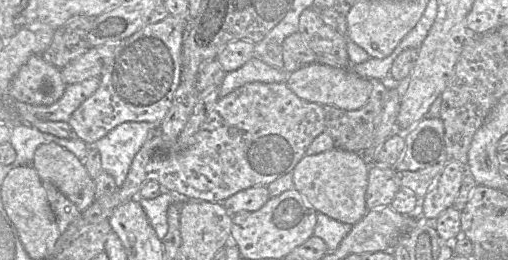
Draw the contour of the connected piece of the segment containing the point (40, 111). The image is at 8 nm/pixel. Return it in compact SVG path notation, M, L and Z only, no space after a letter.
M91 77L82 82L67 85L63 95L52 105L29 105L20 103L17 112L21 115L33 114L40 121L68 122L72 113L100 85L100 77Z

